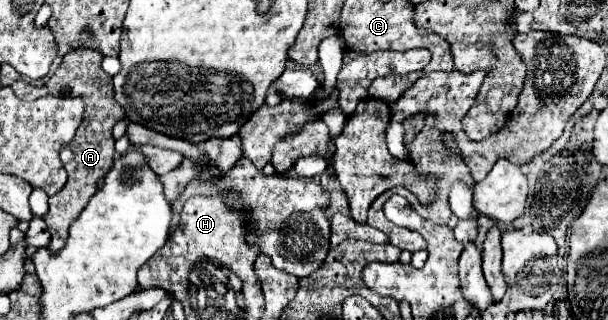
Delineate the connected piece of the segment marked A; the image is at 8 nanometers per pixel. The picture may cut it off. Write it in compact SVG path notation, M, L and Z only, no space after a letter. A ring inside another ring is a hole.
M75 49L75 51L71 51L63 57L59 69L55 71L55 75L43 87L31 87L31 85L21 81L19 89L17 89L17 93L25 93L23 101L33 101L33 99L45 97L49 93L57 93L57 91L65 91L69 95L79 95L79 97L85 99L83 123L79 125L79 131L75 135L73 143L67 145L65 149L61 149L61 161L63 161L67 175L69 175L67 183L57 195L49 197L49 211L43 217L43 221L45 221L49 233L51 233L51 241L47 245L47 249L51 253L59 253L65 247L71 223L79 217L79 213L87 205L89 197L95 193L95 187L101 183L101 179L107 175L107 171L113 165L113 157L115 157L113 143L115 143L115 139L111 137L111 129L117 121L121 121L125 117L125 111L113 99L111 75L107 75L103 71L101 59L103 59L103 55L99 51Z

